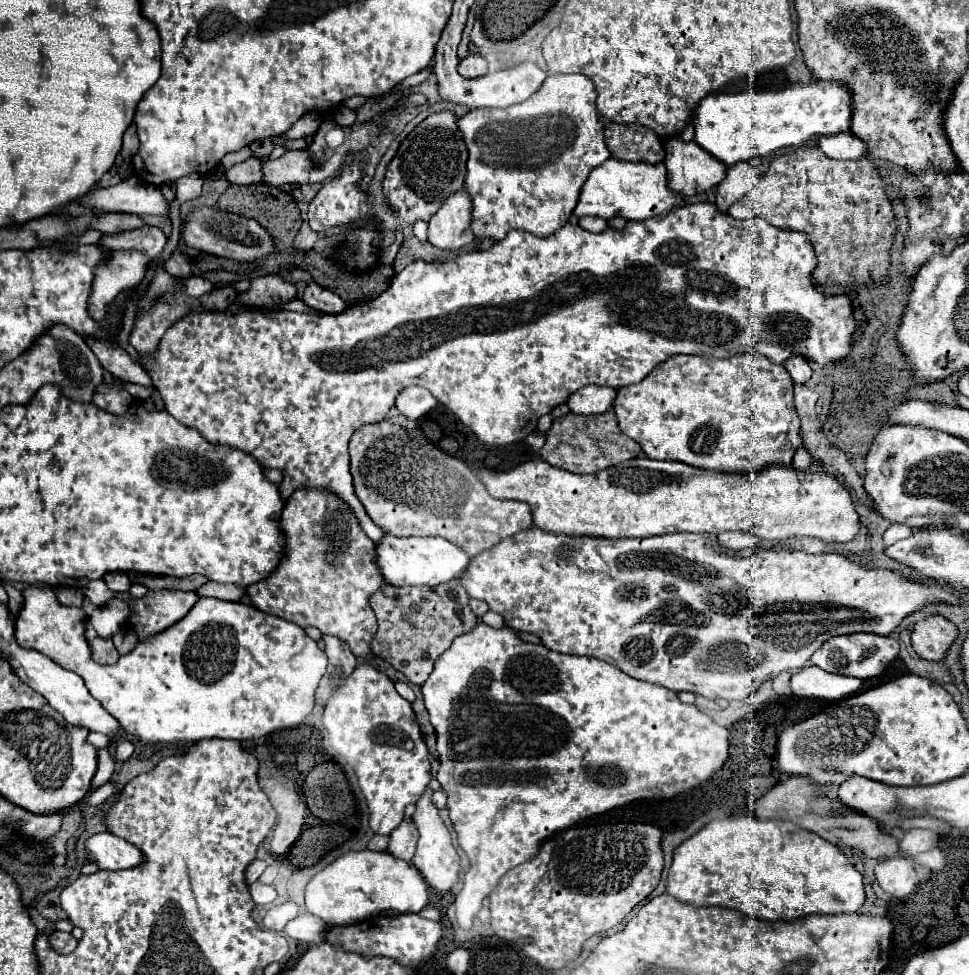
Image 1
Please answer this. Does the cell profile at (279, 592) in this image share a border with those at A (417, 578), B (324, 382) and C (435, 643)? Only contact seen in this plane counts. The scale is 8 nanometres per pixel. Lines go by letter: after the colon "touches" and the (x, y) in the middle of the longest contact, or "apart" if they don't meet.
A: touches (380, 567)
B: touches (340, 500)
C: touches (376, 618)

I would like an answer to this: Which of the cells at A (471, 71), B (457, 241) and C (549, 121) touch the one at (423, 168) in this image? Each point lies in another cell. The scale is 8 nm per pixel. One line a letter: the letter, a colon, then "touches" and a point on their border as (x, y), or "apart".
A: apart
B: touches (444, 202)
C: touches (466, 150)

